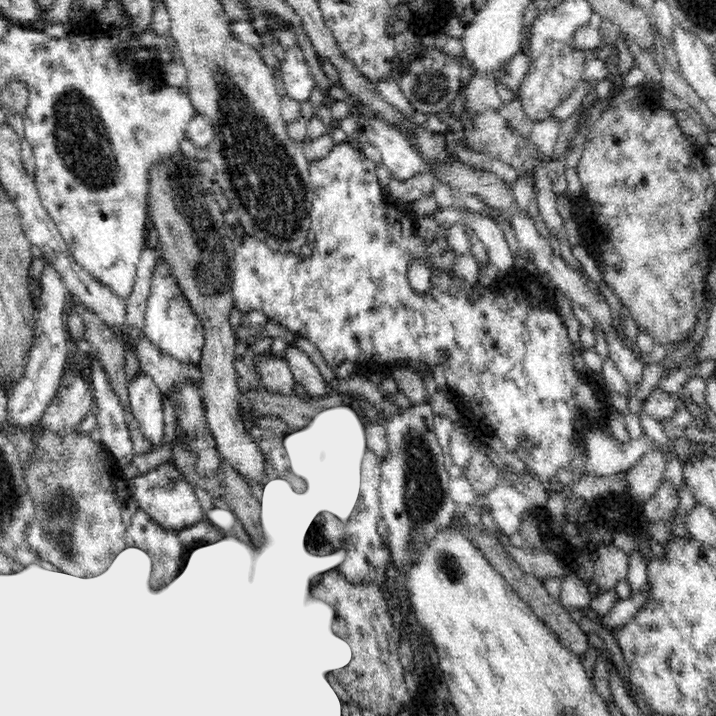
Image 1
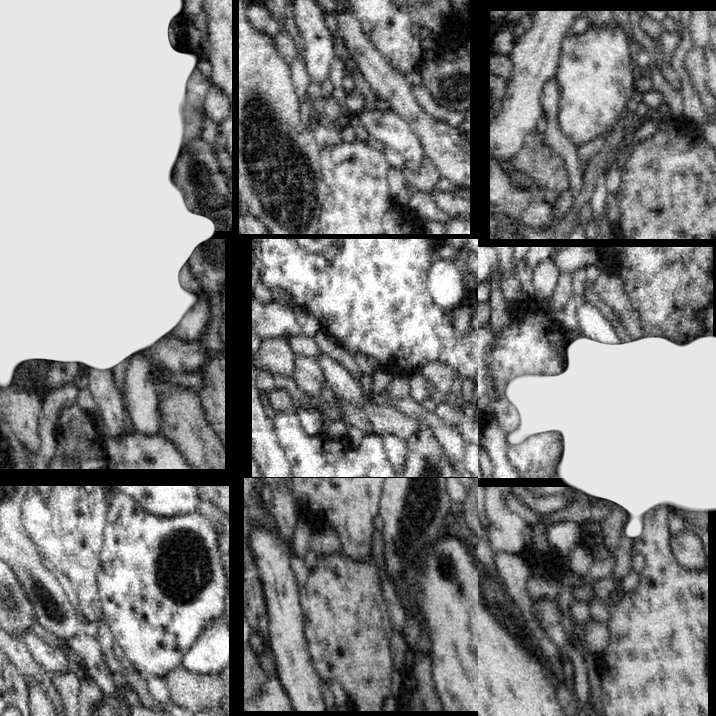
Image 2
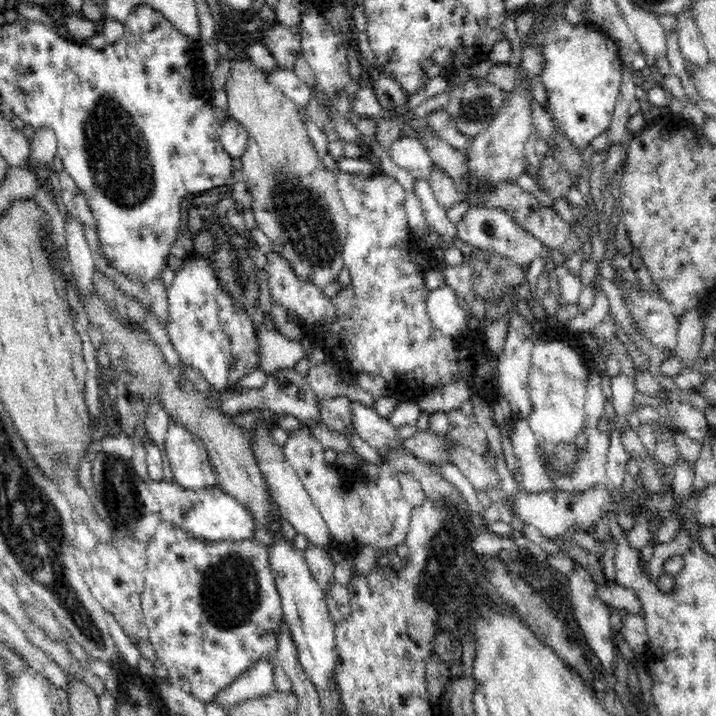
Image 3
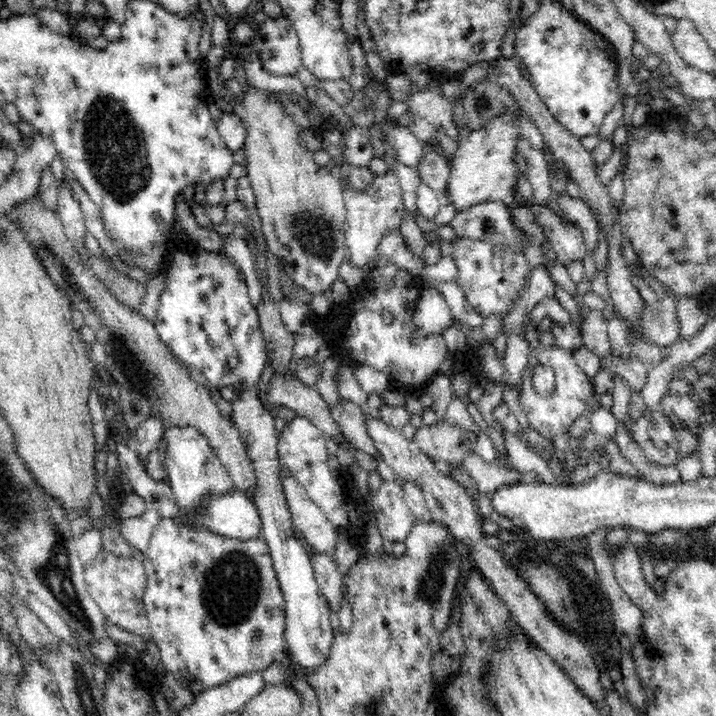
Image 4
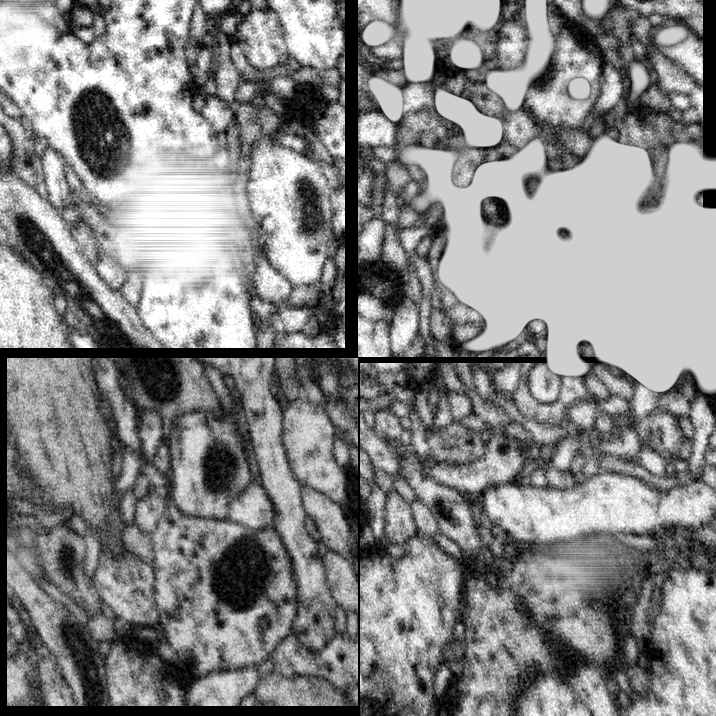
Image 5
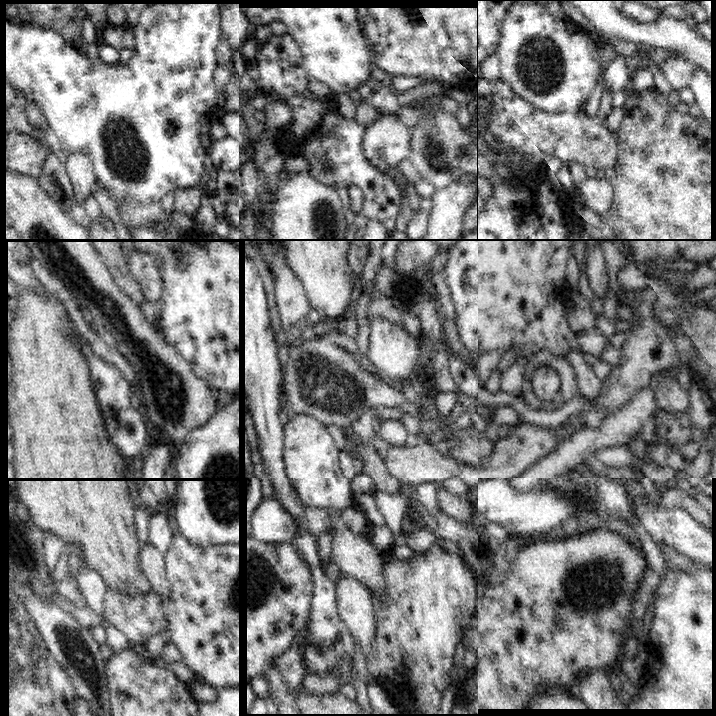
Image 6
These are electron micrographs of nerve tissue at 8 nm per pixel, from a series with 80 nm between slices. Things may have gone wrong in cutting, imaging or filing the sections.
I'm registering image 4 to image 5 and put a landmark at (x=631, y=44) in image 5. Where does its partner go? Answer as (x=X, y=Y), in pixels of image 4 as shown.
(x=645, y=46)

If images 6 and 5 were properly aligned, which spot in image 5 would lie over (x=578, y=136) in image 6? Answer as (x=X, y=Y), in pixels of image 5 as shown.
(x=576, y=140)

